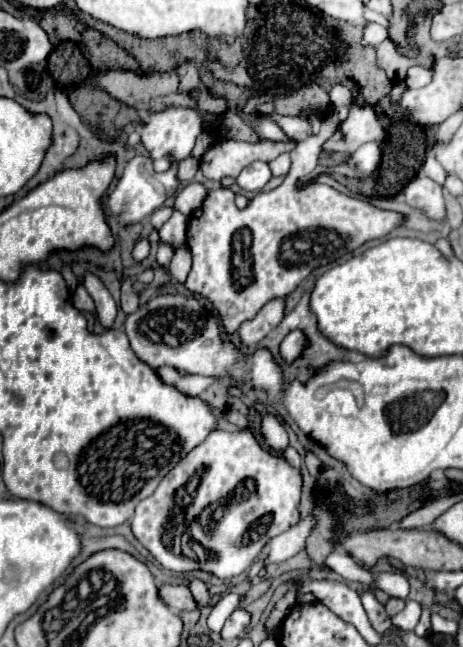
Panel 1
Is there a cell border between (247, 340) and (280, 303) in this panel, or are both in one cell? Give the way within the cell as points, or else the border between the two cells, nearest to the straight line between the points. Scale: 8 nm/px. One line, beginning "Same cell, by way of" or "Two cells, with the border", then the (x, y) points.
Same cell, by way of (253, 331)

